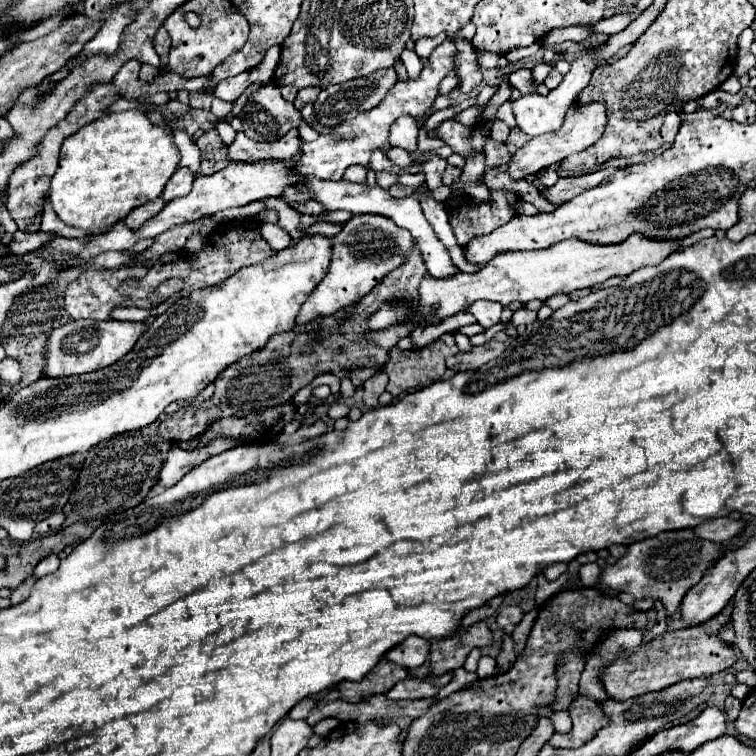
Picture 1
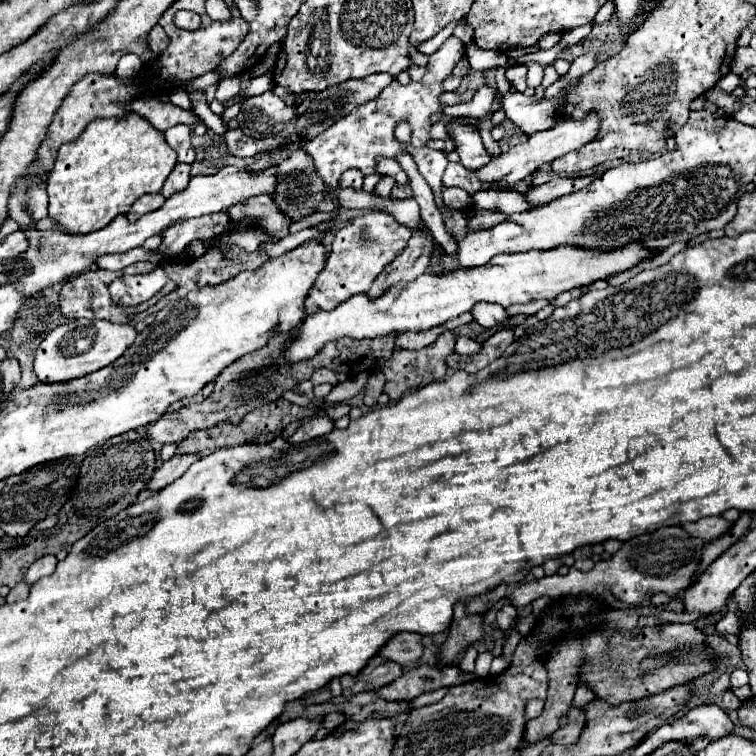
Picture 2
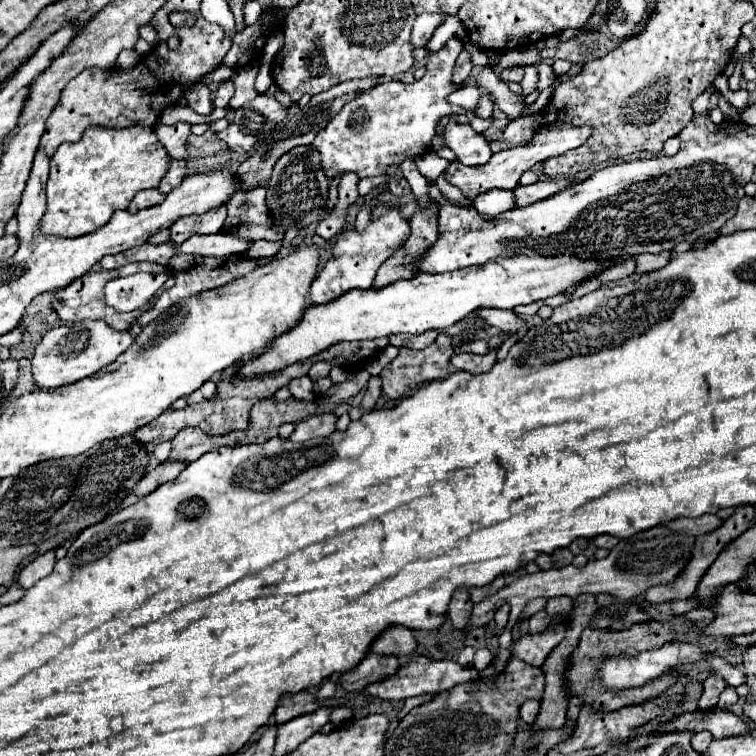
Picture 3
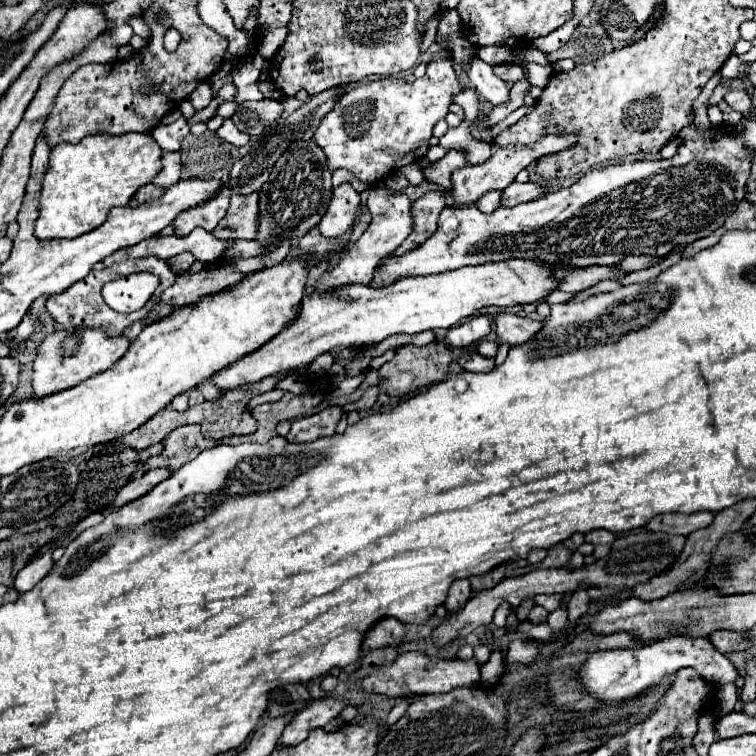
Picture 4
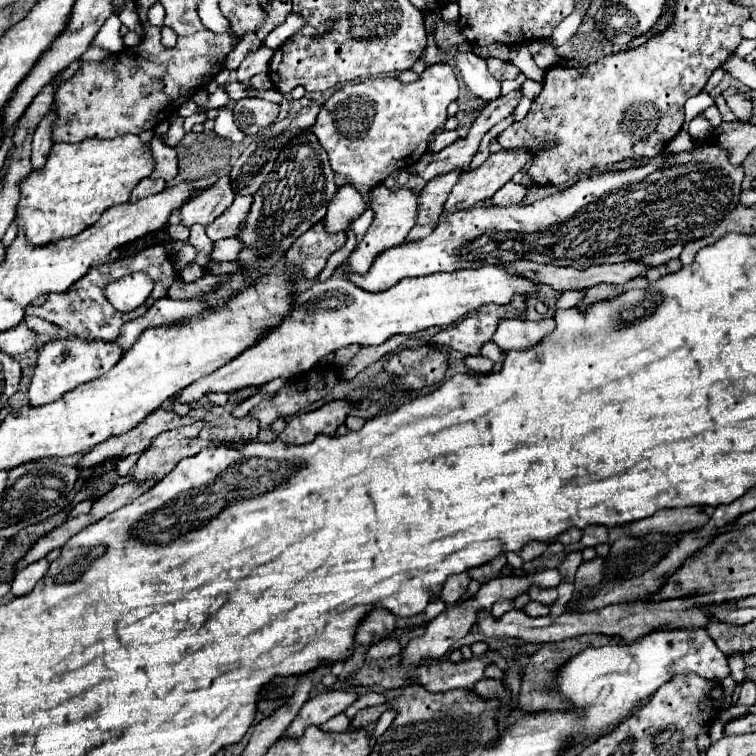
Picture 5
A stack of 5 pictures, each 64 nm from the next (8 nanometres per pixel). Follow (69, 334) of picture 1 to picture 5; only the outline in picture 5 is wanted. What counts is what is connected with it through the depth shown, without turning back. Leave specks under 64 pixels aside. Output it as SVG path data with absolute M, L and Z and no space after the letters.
M74 336L70 338L56 338L52 342L48 342L46 346L40 348L38 354L38 362L34 368L34 376L28 388L28 400L30 406L44 406L50 404L54 400L60 400L66 392L74 390L80 384L86 384L102 374L106 374L110 368L114 368L114 364L120 360L122 350L118 344L114 342L84 342L84 340L76 340Z

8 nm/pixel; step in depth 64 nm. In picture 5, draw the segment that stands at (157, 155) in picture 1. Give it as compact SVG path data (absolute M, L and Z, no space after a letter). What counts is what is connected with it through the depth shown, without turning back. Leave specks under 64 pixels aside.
M118 136L112 140L86 138L82 142L56 142L40 170L32 170L20 182L20 200L16 208L18 232L24 232L28 244L44 246L60 238L80 234L92 226L98 216L130 198L138 180L150 176L154 160L148 144L138 136Z

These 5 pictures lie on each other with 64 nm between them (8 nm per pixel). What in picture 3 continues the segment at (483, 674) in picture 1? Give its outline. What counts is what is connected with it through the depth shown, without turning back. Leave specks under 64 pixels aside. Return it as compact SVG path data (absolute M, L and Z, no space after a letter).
M488 648L476 650L476 656L474 656L474 668L476 670L484 670L490 662L492 662L492 652Z

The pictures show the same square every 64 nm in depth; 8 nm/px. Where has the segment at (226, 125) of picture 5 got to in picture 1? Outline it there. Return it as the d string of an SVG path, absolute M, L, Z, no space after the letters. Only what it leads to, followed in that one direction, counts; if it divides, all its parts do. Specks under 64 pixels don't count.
M238 132L234 144L228 146L228 156L238 162L256 162L260 160L260 142L254 142L244 132Z

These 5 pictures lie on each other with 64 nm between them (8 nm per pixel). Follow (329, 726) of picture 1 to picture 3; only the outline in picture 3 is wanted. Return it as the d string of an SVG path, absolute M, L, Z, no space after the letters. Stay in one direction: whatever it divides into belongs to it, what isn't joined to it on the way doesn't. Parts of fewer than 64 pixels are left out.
M340 706L334 708L330 716L329 722L332 722L335 726L338 726L345 722L350 722L353 718L353 712L350 707Z

